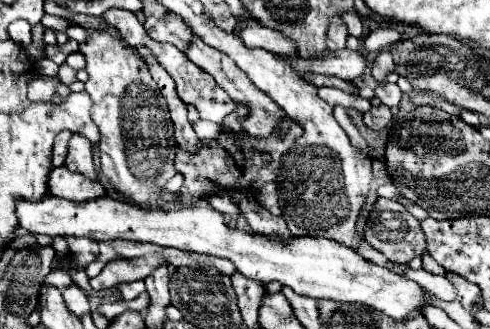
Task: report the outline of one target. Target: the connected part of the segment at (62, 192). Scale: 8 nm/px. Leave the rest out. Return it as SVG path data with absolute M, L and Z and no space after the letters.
M66 165L50 171L48 191L56 197L66 197L74 201L88 201L108 193L100 181L90 181L88 177L82 177L80 173L66 169Z

